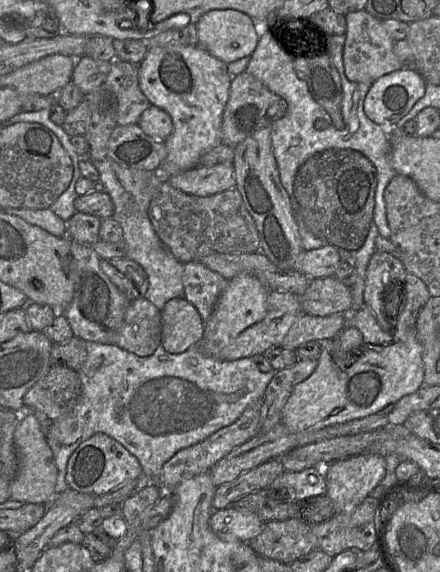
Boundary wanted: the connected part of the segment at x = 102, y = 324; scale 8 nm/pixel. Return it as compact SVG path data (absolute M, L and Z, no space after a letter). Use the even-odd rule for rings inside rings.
M72 239L70 242L74 265L74 294L63 314L73 331L74 337L86 342L112 344L113 336L121 327L131 300L120 292L103 273L99 264L101 258L91 246Z

